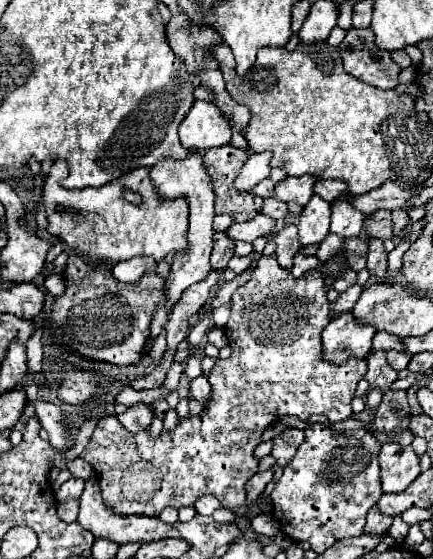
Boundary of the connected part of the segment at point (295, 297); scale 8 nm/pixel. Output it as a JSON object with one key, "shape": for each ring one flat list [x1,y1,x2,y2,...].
{"shape":[[274,254,262,256,252,280,238,288,232,296,230,320,224,328,232,356,218,360,210,372,210,400,200,416,180,418,178,426,172,430,162,430,158,438,150,436,150,428,142,432,128,432,116,416,104,416,88,446,82,452,86,460,98,474,102,496,108,508,118,514,142,514,158,516,166,506,194,506,194,502,204,496,216,496,224,508,236,510,244,506,246,492,244,484,256,474,258,458,254,458,254,448,262,442,262,432,284,416,294,416,298,420,308,420,310,416,324,414,330,422,340,422,352,416,350,400,356,392,358,382,368,372,366,358,350,356,344,364,332,364,324,360,322,352,322,330,330,322,330,302,326,298,324,274,316,268,296,278,290,270,282,268]]}

